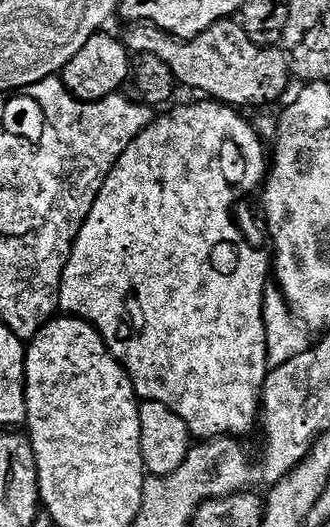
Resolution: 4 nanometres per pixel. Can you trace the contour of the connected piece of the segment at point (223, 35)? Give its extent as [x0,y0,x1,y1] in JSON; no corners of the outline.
[122,17,290,109]

